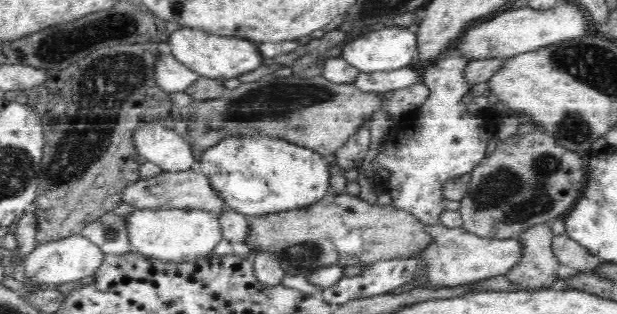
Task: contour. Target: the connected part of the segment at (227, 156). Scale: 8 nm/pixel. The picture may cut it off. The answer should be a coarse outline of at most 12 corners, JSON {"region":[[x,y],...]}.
{"region":[[227,134],[197,167],[251,218],[314,203],[329,157]]}

